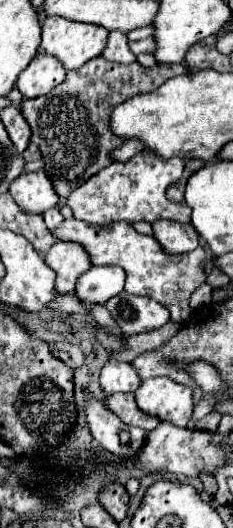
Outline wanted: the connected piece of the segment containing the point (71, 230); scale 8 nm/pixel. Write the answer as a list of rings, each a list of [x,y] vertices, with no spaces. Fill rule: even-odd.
[[[65,219],[57,231],[53,231],[53,237],[61,241],[73,241],[85,247],[91,265],[119,265],[127,279],[125,279],[125,291],[133,295],[147,295],[165,305],[171,311],[171,321],[185,323],[191,317],[189,297],[191,293],[205,283],[205,251],[197,247],[191,253],[183,255],[169,255],[161,249],[161,245],[153,237],[145,237],[137,233],[131,225],[119,221],[105,227],[89,225],[79,219]]]

